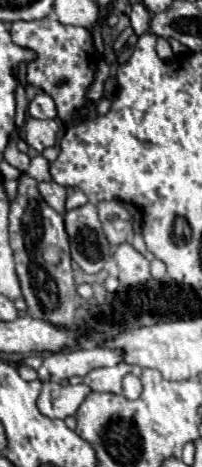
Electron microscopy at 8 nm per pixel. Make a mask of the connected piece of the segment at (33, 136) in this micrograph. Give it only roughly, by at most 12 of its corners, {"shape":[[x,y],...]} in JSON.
{"shape":[[27,118],[23,138],[43,152],[55,146],[55,119]]}

